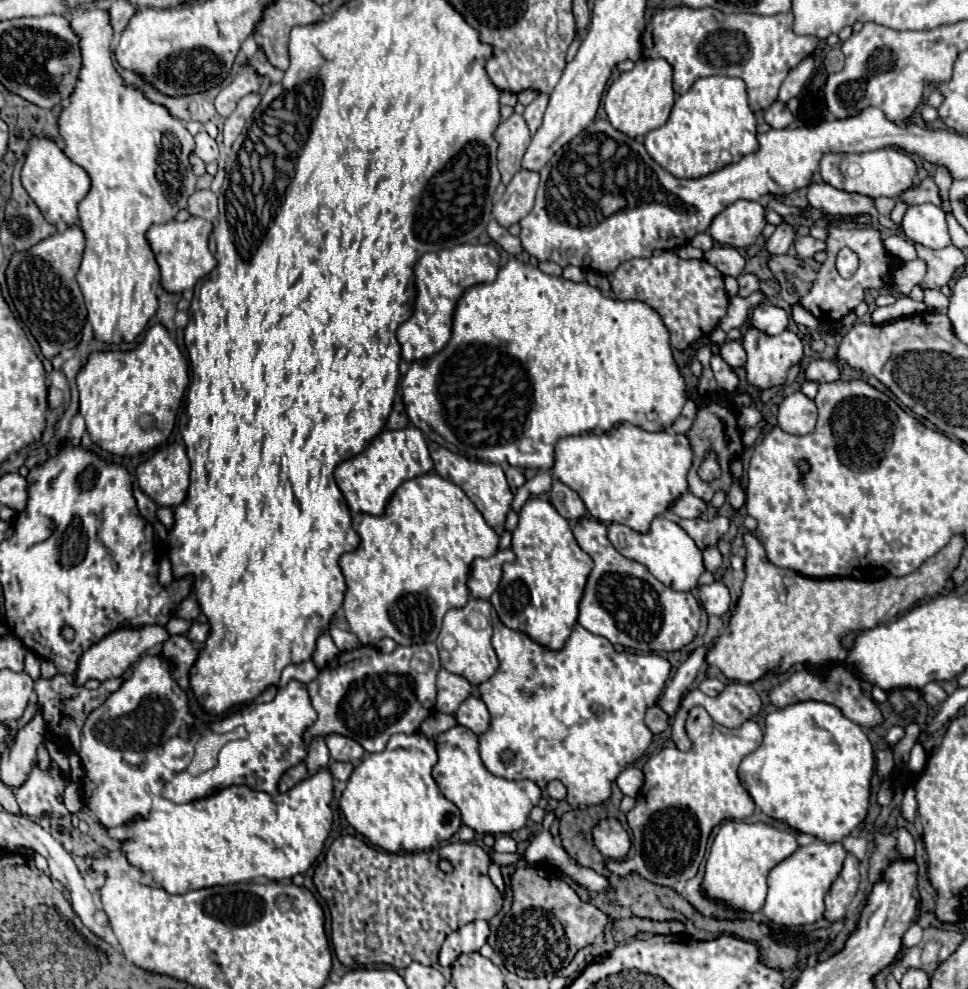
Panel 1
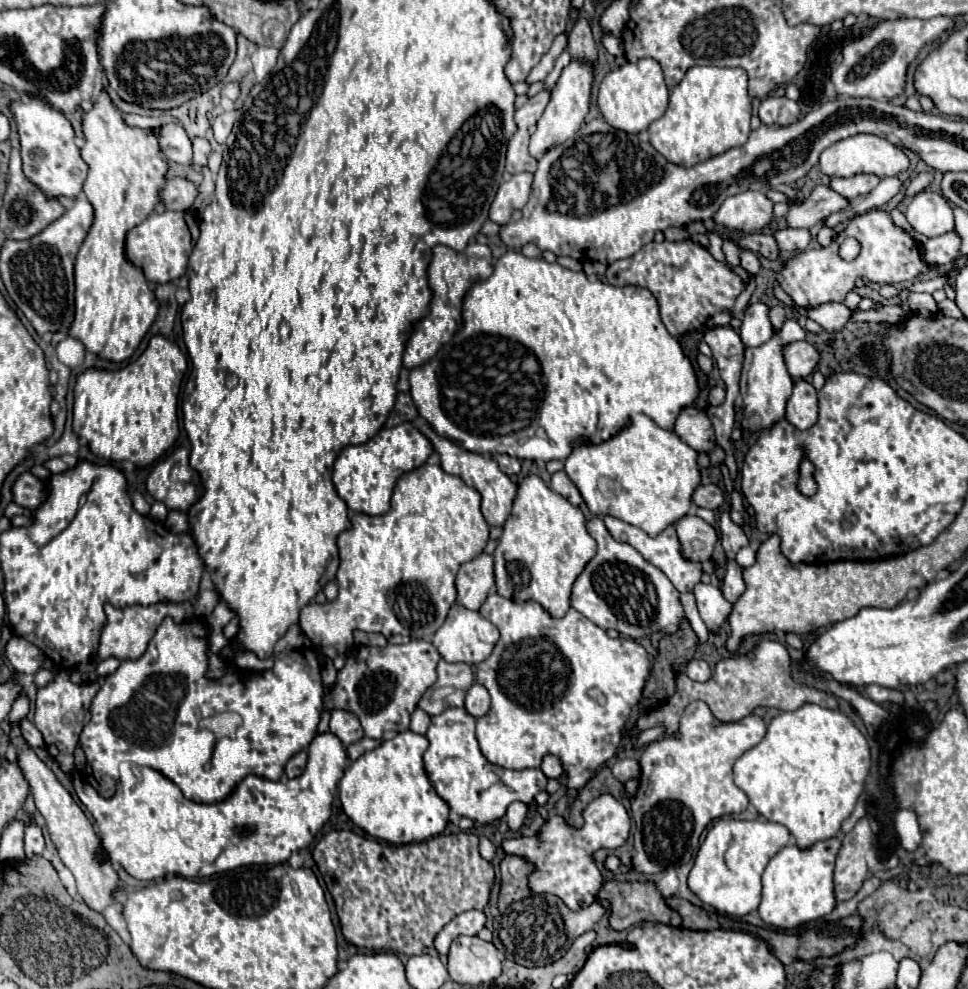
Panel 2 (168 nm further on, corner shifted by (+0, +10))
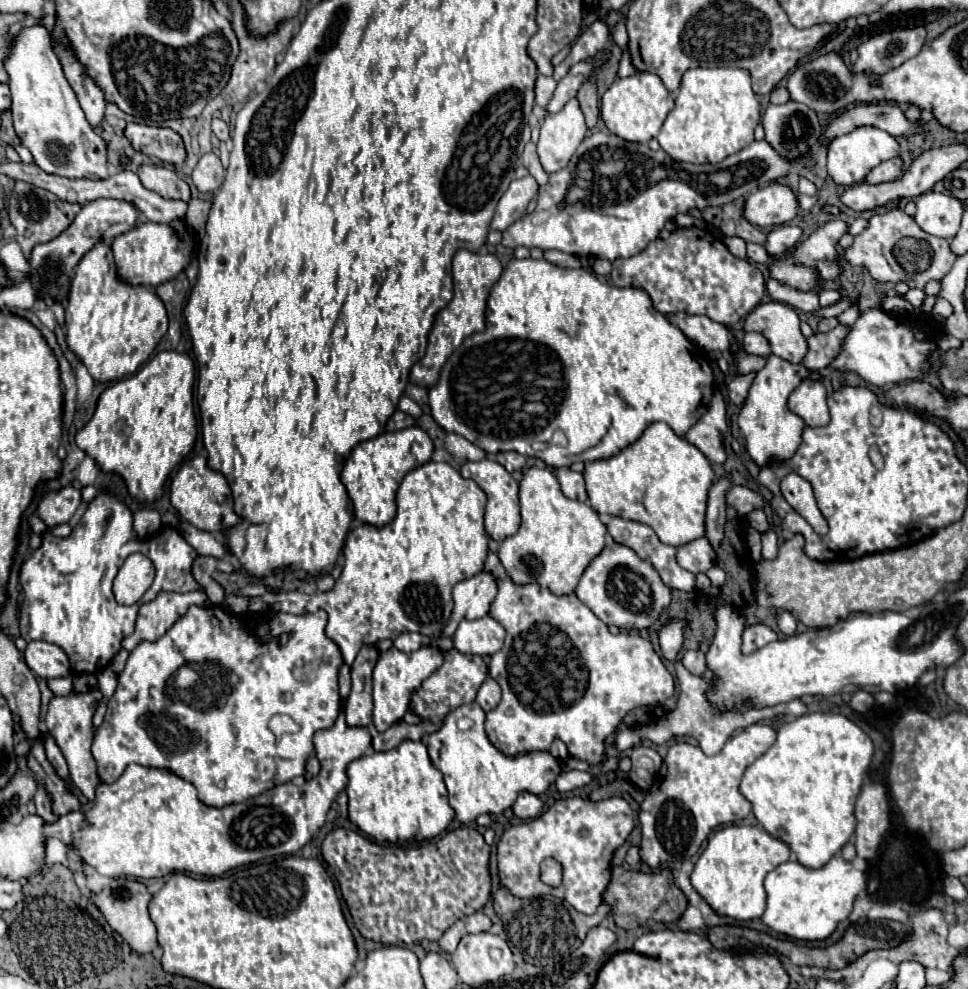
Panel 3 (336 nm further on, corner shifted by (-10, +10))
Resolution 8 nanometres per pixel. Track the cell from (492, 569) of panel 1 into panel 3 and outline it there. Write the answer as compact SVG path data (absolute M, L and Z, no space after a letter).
M478 573L454 585L454 609L448 625L440 637L452 637L462 619L480 619L488 615L490 603L496 597L496 577L492 573Z

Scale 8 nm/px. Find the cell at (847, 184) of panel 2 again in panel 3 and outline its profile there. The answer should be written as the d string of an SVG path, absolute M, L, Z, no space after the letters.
M894 157L888 159L884 163L880 163L876 169L872 169L872 173L866 177L866 183L884 183L884 181L894 181L896 177L902 175L902 157Z

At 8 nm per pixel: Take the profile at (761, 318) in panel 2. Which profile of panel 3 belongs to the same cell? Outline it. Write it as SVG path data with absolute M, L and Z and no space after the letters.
M746 333L742 349L750 355L764 355L764 357L770 355L770 345L768 341L764 341L764 337L760 337L760 333Z

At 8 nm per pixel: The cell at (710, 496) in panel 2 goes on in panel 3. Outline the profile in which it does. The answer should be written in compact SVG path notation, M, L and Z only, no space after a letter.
M734 485L728 491L728 505L732 505L740 515L748 515L754 509L764 509L764 499L756 491L748 487Z

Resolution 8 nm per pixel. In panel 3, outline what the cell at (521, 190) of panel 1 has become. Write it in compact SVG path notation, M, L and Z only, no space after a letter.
M526 175L522 179L514 179L510 183L508 191L498 201L490 229L504 231L508 225L518 221L526 213L526 207L536 193L538 193L538 185L532 175Z

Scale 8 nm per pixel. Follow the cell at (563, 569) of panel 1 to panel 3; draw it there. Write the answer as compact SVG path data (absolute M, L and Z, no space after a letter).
M530 467L520 481L520 511L522 511L522 525L518 533L506 537L498 549L506 573L516 583L538 581L542 587L548 587L556 595L574 593L584 569L606 545L606 525L598 519L598 513L590 505L564 497L550 469L538 469L538 467Z

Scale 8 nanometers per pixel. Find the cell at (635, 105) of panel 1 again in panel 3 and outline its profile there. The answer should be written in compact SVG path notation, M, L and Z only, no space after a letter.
M634 73L626 79L616 79L600 101L600 115L606 129L632 143L648 143L650 139L654 139L672 109L674 97L666 91L664 83L654 73Z

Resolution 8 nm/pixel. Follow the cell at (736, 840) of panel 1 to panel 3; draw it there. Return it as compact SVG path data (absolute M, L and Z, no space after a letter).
M730 825L716 831L700 855L692 871L692 885L704 897L704 901L718 913L736 921L750 921L762 917L766 909L764 877L778 865L790 859L790 849L782 841L776 841L762 827Z

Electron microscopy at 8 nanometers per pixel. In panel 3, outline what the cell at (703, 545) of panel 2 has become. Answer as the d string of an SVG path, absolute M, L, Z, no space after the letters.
M700 537L688 545L682 545L676 549L676 561L682 569L690 573L708 571L716 561L716 551L712 545L708 545L706 537Z

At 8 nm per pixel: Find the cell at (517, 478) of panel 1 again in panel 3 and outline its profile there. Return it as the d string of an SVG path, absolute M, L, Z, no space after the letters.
M510 451L510 453L498 453L498 455L496 455L496 461L498 461L502 467L506 467L508 471L524 469L524 465L526 465L526 457L520 455L520 453L514 453L514 451Z

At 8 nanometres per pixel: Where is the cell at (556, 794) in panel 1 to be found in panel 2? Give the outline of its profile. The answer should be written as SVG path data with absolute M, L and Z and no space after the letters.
M546 755L540 769L542 769L542 773L544 773L548 779L560 779L562 773L564 773L560 761L558 761L554 755Z

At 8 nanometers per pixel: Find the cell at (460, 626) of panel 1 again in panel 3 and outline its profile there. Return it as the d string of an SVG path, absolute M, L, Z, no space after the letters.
M490 615L474 621L460 621L454 633L454 647L460 653L488 657L494 655L504 645L504 627Z

